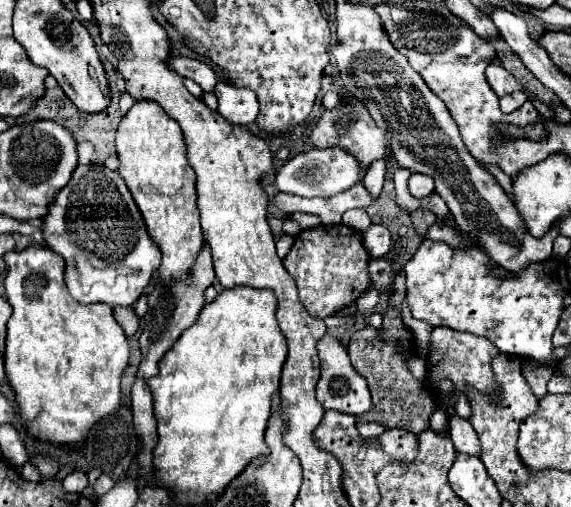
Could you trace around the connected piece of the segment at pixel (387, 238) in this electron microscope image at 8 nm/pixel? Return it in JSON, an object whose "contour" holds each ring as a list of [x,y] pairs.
{"contour":[[[371,224],[363,232],[363,246],[373,258],[381,258],[391,250],[391,234],[383,224]]]}

